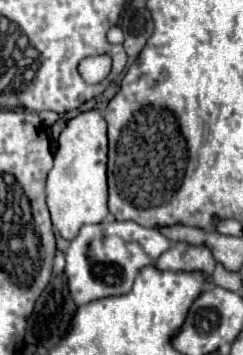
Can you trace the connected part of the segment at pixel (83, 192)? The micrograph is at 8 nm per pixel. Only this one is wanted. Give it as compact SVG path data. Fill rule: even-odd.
M88 110L88 112L78 114L72 120L68 120L66 128L62 130L62 134L58 138L58 150L54 154L54 168L50 170L48 180L46 180L46 196L48 196L46 202L48 202L50 216L52 216L52 224L66 240L72 240L84 224L98 224L106 218L106 214L108 214L106 160L108 160L108 124L106 124L106 118L102 116L102 112Z

